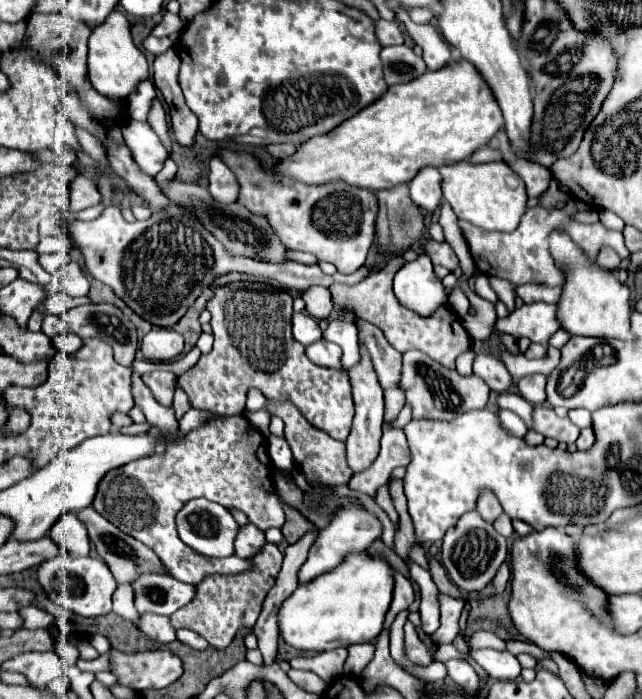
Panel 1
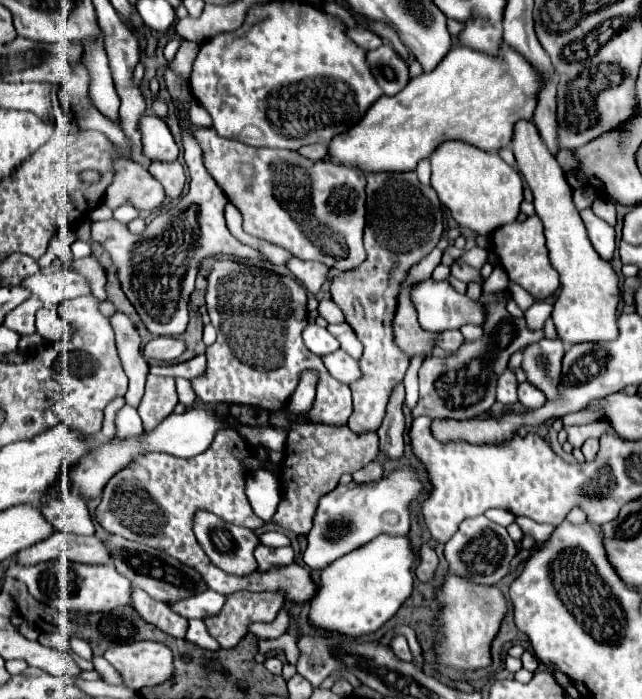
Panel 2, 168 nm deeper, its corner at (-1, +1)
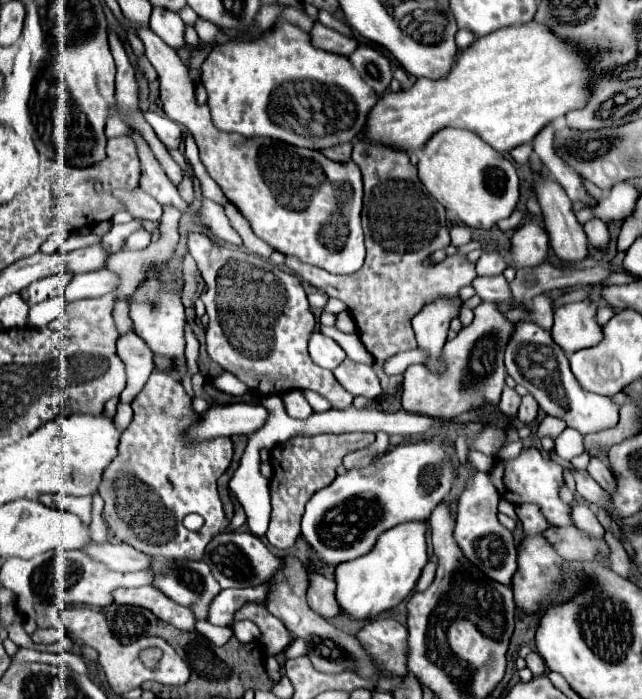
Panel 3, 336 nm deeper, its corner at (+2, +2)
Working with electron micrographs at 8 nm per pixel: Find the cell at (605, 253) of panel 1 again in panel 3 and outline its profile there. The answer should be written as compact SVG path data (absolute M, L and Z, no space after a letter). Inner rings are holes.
M597 217L589 219L589 221L583 225L583 229L585 229L587 239L589 239L595 247L601 247L601 245L605 245L605 243L609 241L607 223L603 223L603 221L601 221L601 219L597 219Z

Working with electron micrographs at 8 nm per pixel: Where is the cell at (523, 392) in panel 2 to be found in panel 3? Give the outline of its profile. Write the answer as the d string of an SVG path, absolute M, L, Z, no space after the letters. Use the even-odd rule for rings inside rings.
M531 395L523 397L521 407L519 407L519 421L523 421L523 423L531 423L531 421L535 421L537 411L539 411L537 401L535 401Z

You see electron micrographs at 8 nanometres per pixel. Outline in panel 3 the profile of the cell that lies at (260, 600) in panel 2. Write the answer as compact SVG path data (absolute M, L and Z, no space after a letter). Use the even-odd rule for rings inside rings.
M249 603L243 609L239 609L235 615L235 621L243 621L243 619L253 621L261 629L261 645L271 657L283 653L289 647L289 643L295 639L277 617L267 613L263 605Z

